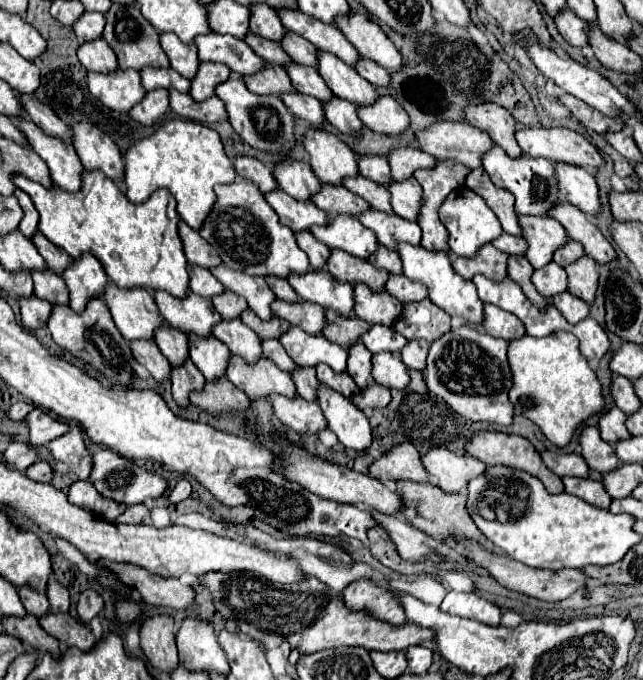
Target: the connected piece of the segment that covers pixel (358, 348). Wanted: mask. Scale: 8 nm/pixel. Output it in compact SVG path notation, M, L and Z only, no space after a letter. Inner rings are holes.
M353 344L347 348L347 374L355 380L359 388L371 382L371 352L361 344Z

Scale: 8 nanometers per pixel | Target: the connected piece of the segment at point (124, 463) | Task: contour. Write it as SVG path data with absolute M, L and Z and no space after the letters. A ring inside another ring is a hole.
M107 448L93 454L93 472L91 472L89 480L95 484L99 494L103 494L115 502L127 504L127 506L129 504L141 504L147 498L159 498L169 490L169 482L165 478L147 472L145 468L137 466L133 460L123 458L121 454L107 450Z

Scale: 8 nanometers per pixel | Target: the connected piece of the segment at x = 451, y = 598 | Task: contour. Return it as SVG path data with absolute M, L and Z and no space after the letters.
M449 590L443 604L441 604L441 610L449 612L449 614L455 614L455 616L461 616L461 618L479 620L487 626L497 626L499 620L501 620L499 608L493 602L489 602L485 598L479 598L473 592L467 594L467 592Z

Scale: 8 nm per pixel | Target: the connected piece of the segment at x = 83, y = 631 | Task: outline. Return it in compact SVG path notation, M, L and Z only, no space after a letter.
M47 612L47 616L41 616L39 624L65 646L77 646L81 650L91 650L91 644L97 642L91 630L87 626L81 626L81 622L75 620L71 614Z

